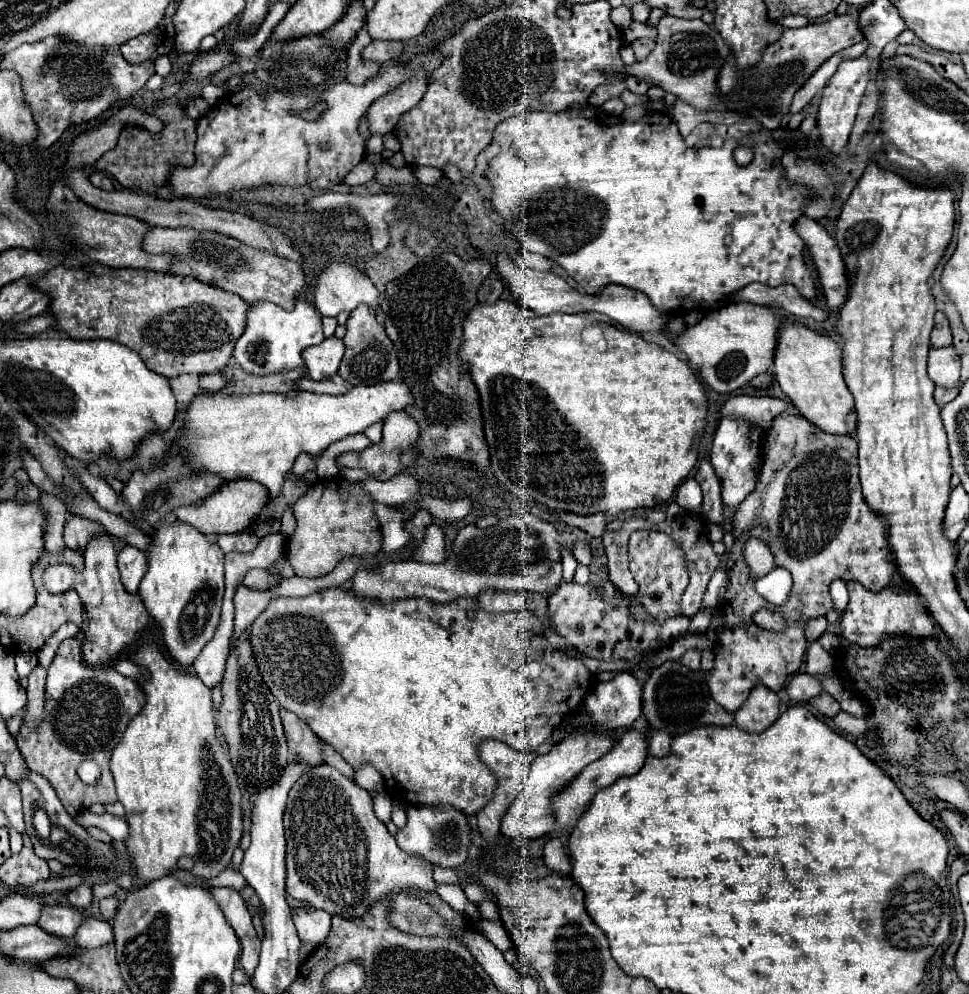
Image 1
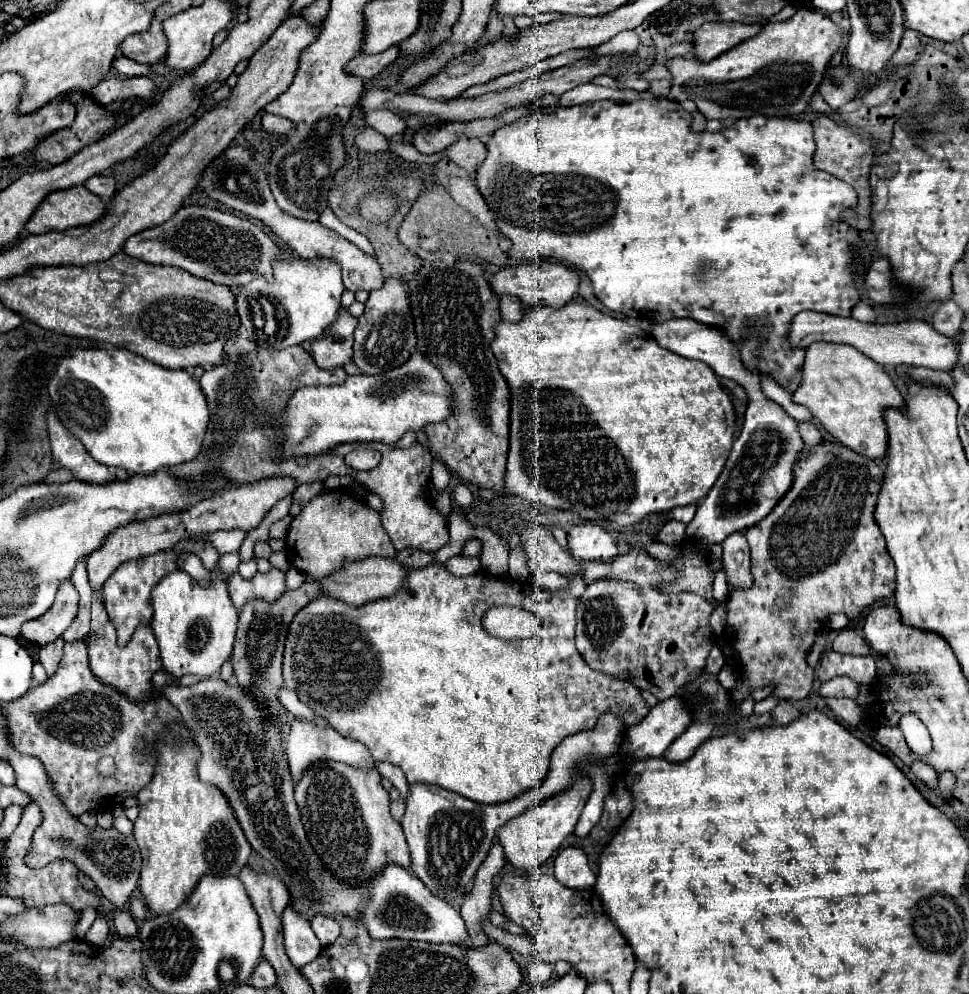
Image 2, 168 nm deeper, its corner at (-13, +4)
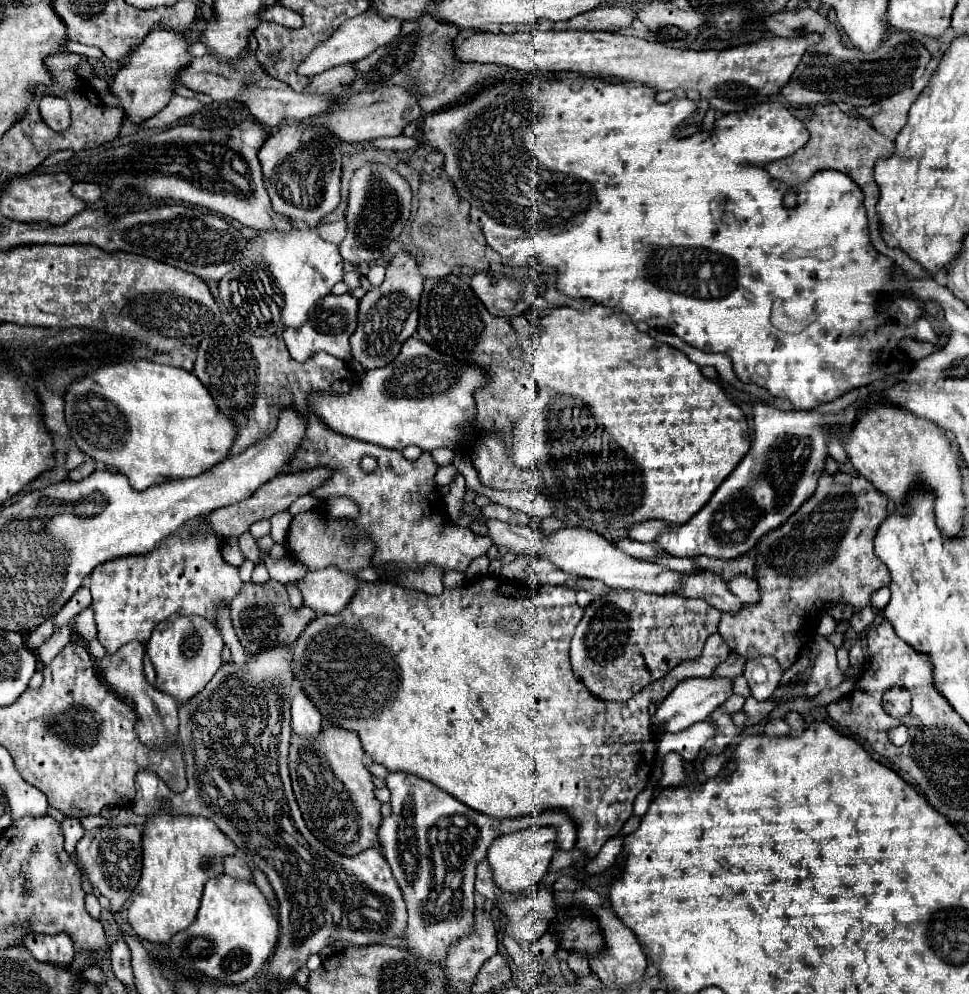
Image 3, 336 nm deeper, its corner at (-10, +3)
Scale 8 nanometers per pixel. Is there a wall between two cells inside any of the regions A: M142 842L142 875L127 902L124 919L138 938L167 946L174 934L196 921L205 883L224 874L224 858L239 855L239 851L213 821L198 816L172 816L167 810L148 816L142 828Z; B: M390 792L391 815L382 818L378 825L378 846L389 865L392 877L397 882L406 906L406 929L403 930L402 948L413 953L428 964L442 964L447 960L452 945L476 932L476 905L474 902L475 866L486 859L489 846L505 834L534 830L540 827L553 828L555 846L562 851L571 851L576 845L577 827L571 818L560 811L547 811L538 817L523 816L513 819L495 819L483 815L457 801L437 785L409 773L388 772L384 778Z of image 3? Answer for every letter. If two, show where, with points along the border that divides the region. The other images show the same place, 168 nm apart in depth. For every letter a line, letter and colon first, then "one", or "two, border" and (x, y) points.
A: one
B: one

